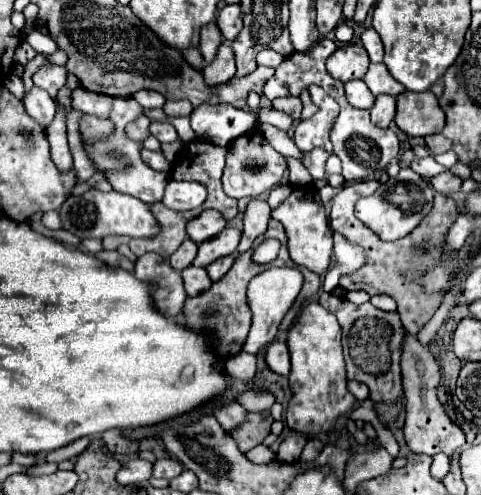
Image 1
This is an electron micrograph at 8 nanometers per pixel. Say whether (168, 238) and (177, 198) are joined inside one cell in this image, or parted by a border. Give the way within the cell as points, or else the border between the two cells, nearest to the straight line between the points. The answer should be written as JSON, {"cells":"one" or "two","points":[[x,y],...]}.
{"cells":"two","points":[[162,201],[168,208],[177,211],[190,211],[199,207],[202,208]]}

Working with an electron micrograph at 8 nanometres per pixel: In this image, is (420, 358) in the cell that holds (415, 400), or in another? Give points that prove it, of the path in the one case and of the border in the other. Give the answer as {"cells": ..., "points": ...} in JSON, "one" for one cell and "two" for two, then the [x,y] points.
{"cells":"one","points":[[413,377]]}

